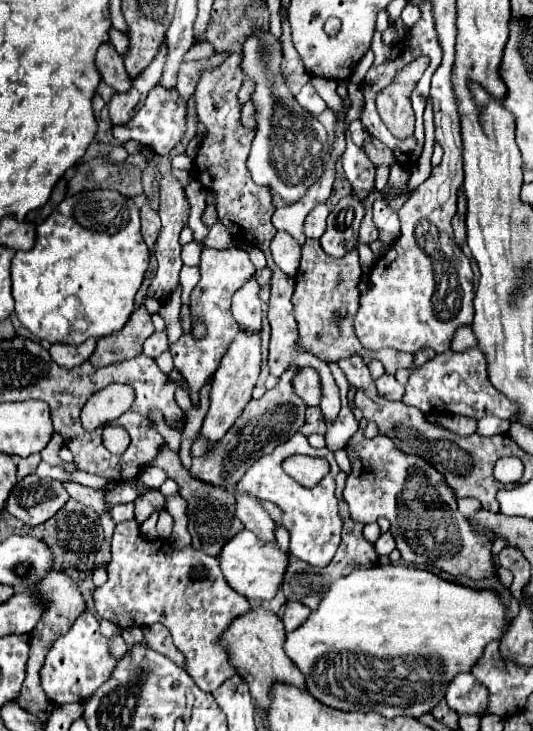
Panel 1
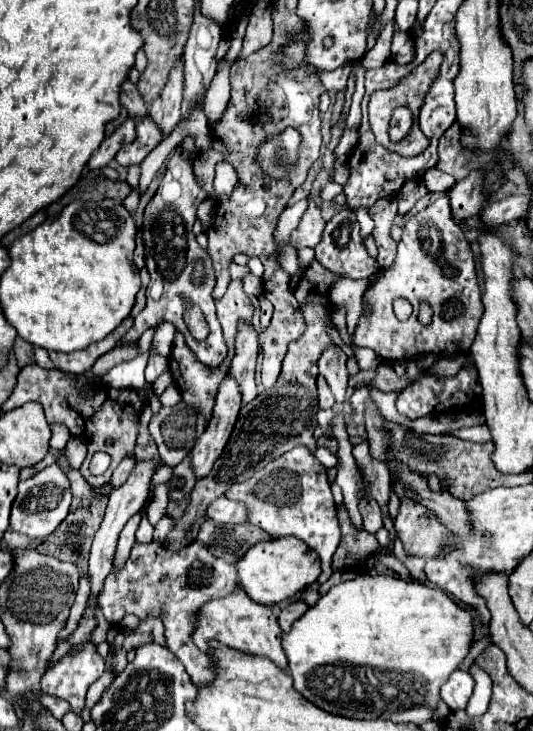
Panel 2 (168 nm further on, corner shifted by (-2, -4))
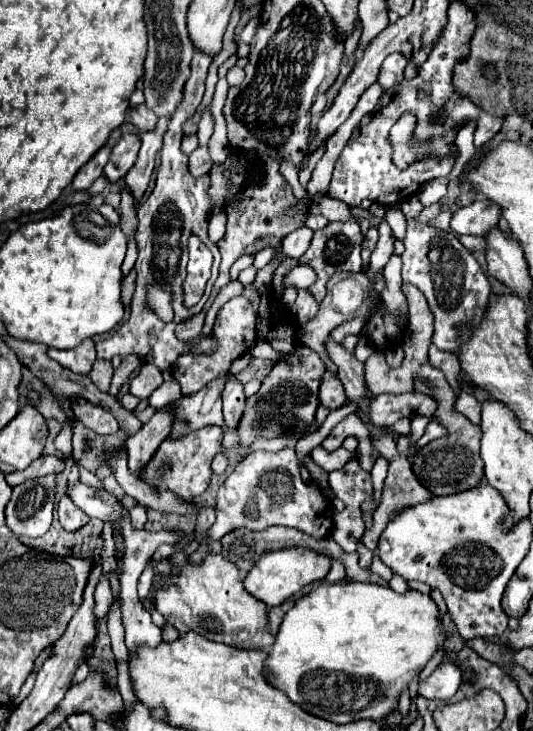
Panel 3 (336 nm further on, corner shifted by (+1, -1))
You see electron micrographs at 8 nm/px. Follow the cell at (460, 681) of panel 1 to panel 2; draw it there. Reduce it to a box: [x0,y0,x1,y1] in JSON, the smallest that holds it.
[440,670,474,710]

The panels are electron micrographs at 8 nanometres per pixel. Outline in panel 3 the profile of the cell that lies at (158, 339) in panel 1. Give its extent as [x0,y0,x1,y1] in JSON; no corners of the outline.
[129,363,163,399]

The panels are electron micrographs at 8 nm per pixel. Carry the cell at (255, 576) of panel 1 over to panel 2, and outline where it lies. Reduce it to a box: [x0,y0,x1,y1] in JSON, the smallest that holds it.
[236,536,320,606]

